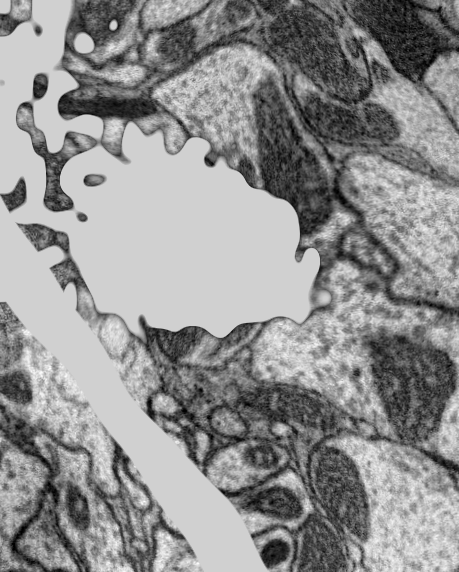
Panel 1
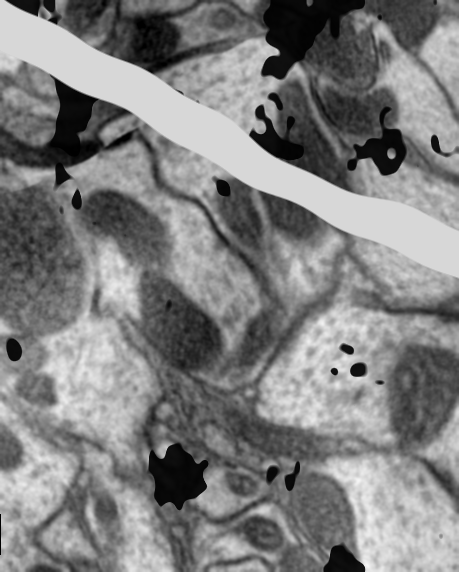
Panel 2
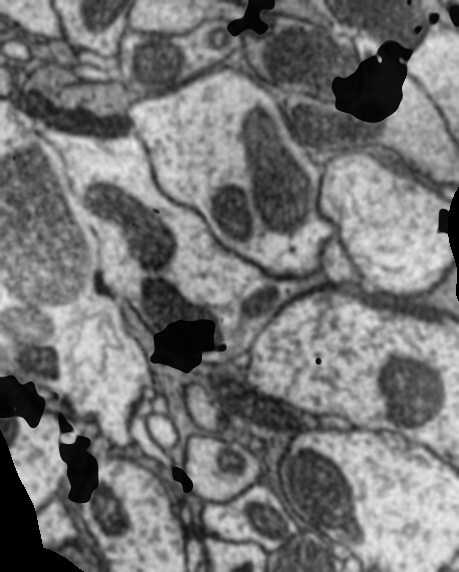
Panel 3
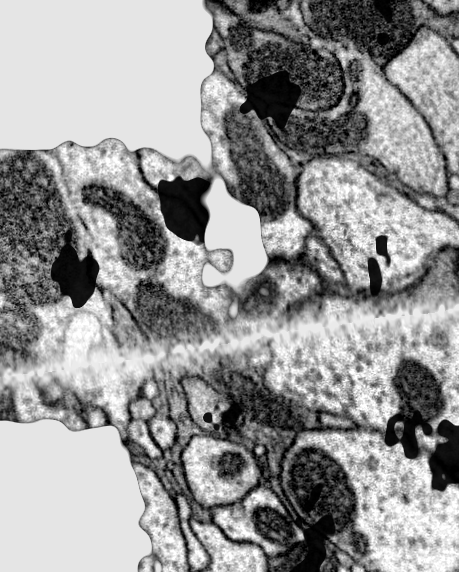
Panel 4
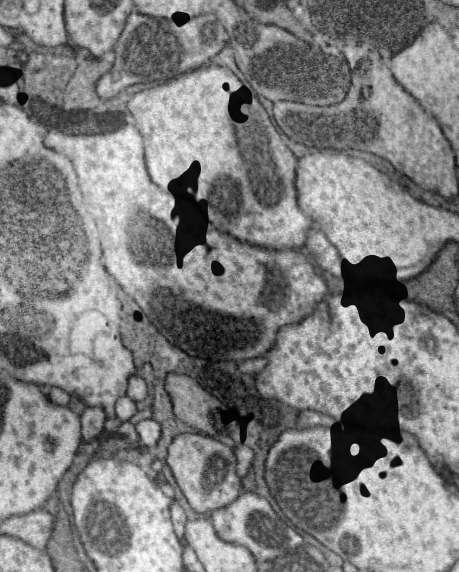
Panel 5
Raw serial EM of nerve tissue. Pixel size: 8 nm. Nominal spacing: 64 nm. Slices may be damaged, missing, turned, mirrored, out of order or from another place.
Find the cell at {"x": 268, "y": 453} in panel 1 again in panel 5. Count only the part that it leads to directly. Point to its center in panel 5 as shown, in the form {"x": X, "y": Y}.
{"x": 207, "y": 487}

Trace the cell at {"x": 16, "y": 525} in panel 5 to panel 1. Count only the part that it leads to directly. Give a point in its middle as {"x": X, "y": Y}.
{"x": 42, "y": 543}

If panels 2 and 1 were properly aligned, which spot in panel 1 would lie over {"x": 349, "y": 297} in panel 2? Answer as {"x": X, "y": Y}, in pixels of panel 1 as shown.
{"x": 347, "y": 274}

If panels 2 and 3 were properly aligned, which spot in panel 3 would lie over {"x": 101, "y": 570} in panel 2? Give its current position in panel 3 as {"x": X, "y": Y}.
{"x": 97, "y": 555}

